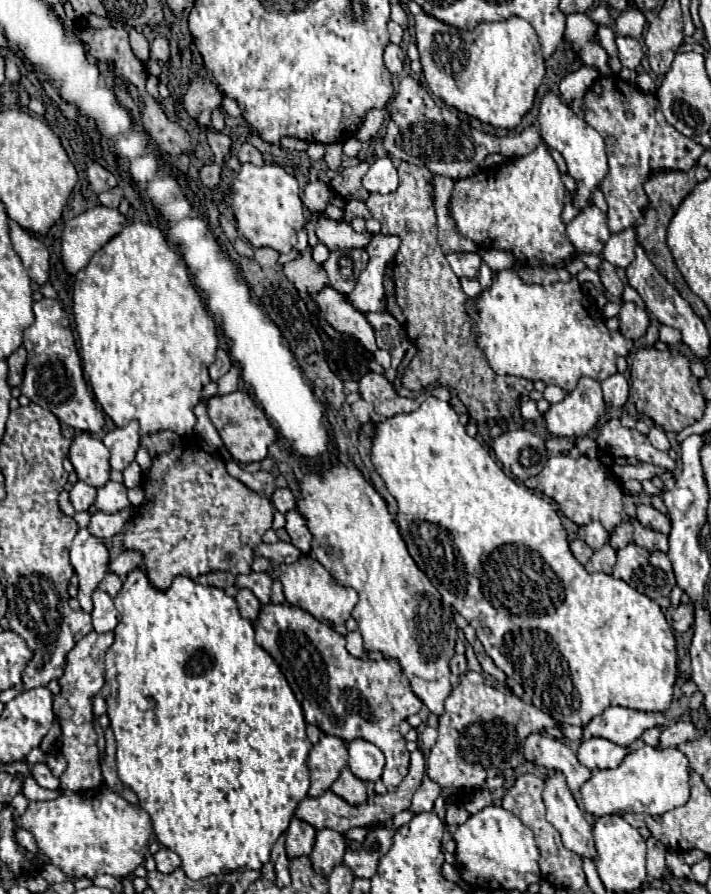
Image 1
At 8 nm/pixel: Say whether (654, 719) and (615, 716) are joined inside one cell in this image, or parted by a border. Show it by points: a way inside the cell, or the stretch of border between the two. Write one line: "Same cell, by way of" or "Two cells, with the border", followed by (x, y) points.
Same cell, by way of (625, 730)

